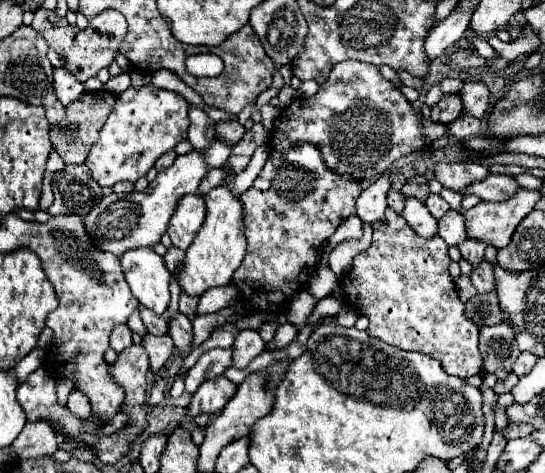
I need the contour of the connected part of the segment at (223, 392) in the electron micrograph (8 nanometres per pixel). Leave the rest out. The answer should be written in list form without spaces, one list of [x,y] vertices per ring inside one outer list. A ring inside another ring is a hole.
[[[212,378],[200,386],[190,400],[188,406],[188,416],[198,416],[198,414],[218,414],[226,402],[234,396],[236,384],[230,382],[228,378]]]

